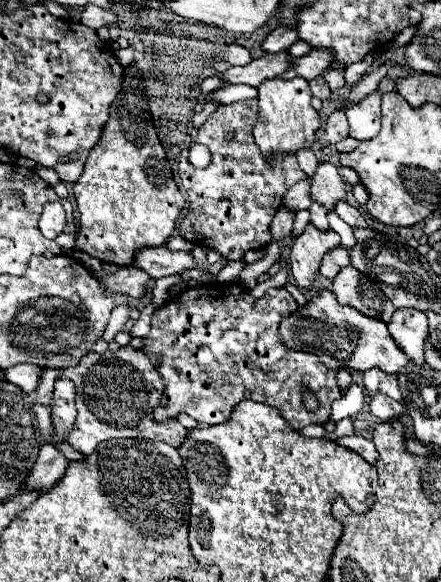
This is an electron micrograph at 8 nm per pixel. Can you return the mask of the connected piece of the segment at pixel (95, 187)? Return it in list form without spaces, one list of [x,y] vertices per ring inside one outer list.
[[[135,63],[127,65],[119,95],[111,103],[111,113],[109,113],[111,125],[109,121],[105,123],[99,143],[89,151],[83,175],[73,185],[73,193],[79,209],[79,231],[77,231],[75,247],[81,249],[83,253],[89,253],[91,257],[97,257],[101,261],[109,261],[115,265],[131,265],[135,251],[141,247],[165,245],[167,237],[175,229],[175,221],[179,219],[185,207],[185,197],[179,193],[173,181],[171,165],[167,163],[165,149],[161,147],[161,141],[157,137],[153,117],[149,111],[149,97],[145,89],[147,89],[147,79],[143,71]]]

